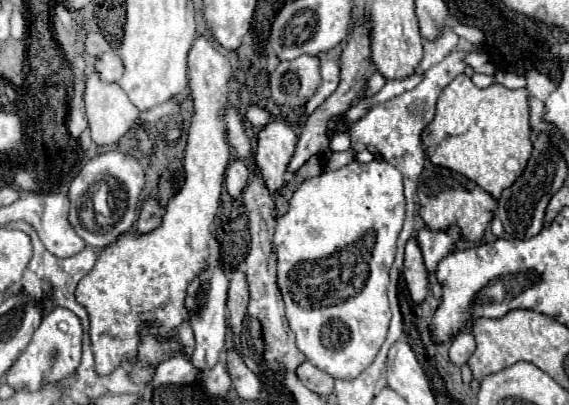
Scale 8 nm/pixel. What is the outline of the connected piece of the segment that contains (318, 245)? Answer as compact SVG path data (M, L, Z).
M375 159L371 163L349 163L343 169L337 169L333 173L323 173L319 177L313 177L309 181L305 181L291 197L291 205L289 211L277 221L277 229L275 229L275 237L273 243L277 247L277 283L279 289L283 293L285 299L285 309L287 309L287 319L291 329L297 335L297 347L305 353L305 357L309 359L309 363L313 363L315 367L323 369L325 373L329 373L335 379L351 379L357 377L359 373L363 373L375 359L375 355L379 353L385 337L387 337L387 329L389 329L389 319L391 319L391 311L389 311L389 301L387 301L387 283L389 283L389 267L393 263L395 257L395 243L397 237L401 233L403 227L403 219L405 219L405 197L403 197L403 181L401 181L401 173L385 163L383 159Z

